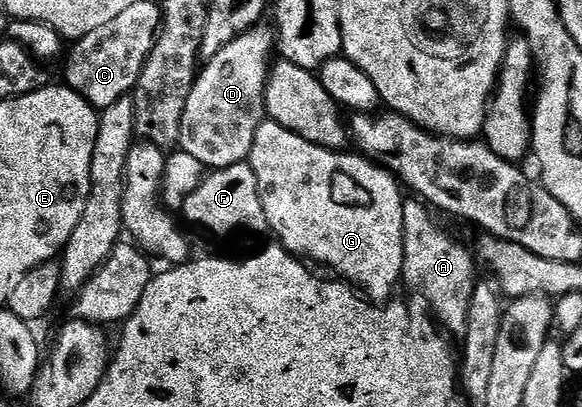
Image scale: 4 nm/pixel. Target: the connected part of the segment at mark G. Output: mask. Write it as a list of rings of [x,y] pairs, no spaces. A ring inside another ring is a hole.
[[[267,119],[256,131],[248,164],[252,171],[256,171],[260,203],[264,203],[264,215],[270,224],[270,233],[279,237],[275,238],[282,248],[315,266],[327,265],[334,272],[331,274],[357,287],[369,300],[386,303],[395,296],[394,288],[402,281],[404,193],[397,176],[389,169],[382,168],[357,152],[350,152],[308,143],[308,139],[300,139],[300,135]]]

